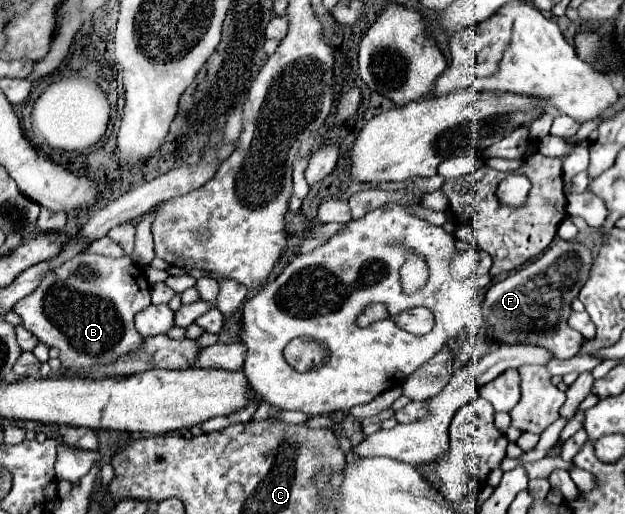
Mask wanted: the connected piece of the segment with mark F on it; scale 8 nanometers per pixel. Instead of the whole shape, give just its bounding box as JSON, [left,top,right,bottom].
[478,239,592,359]

